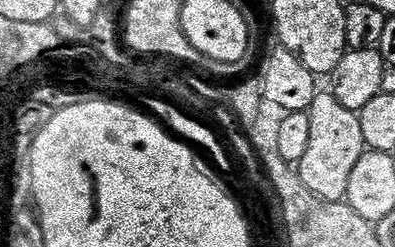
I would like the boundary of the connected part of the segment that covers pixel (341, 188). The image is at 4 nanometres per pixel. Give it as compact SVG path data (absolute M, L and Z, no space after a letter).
M318 93L315 94L309 105L308 115L310 115L310 119L308 119L310 138L306 140L306 144L303 146L302 152L304 152L304 155L296 164L297 173L302 183L308 186L316 197L325 199L329 203L339 202L347 194L347 187L352 178L353 169L355 169L368 149L364 141L361 114L346 109L333 93L327 93L327 95Z

